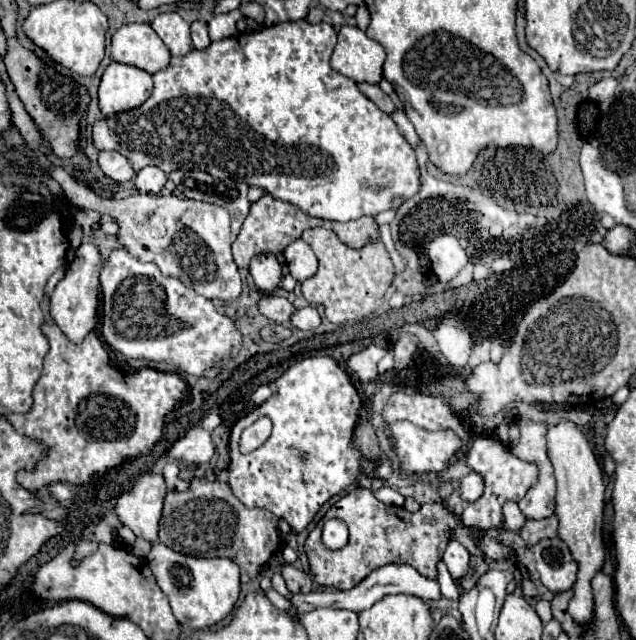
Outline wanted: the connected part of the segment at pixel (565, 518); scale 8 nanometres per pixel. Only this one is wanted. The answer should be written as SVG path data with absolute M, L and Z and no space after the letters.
M561 419L551 425L547 431L547 453L555 471L557 493L555 493L555 515L559 519L559 539L567 543L571 555L579 563L575 597L569 603L569 613L579 623L589 623L593 619L593 595L591 595L591 579L601 569L605 553L603 553L603 499L605 499L605 483L601 475L601 467L595 459L595 453L589 445L587 433L583 433L573 421Z

